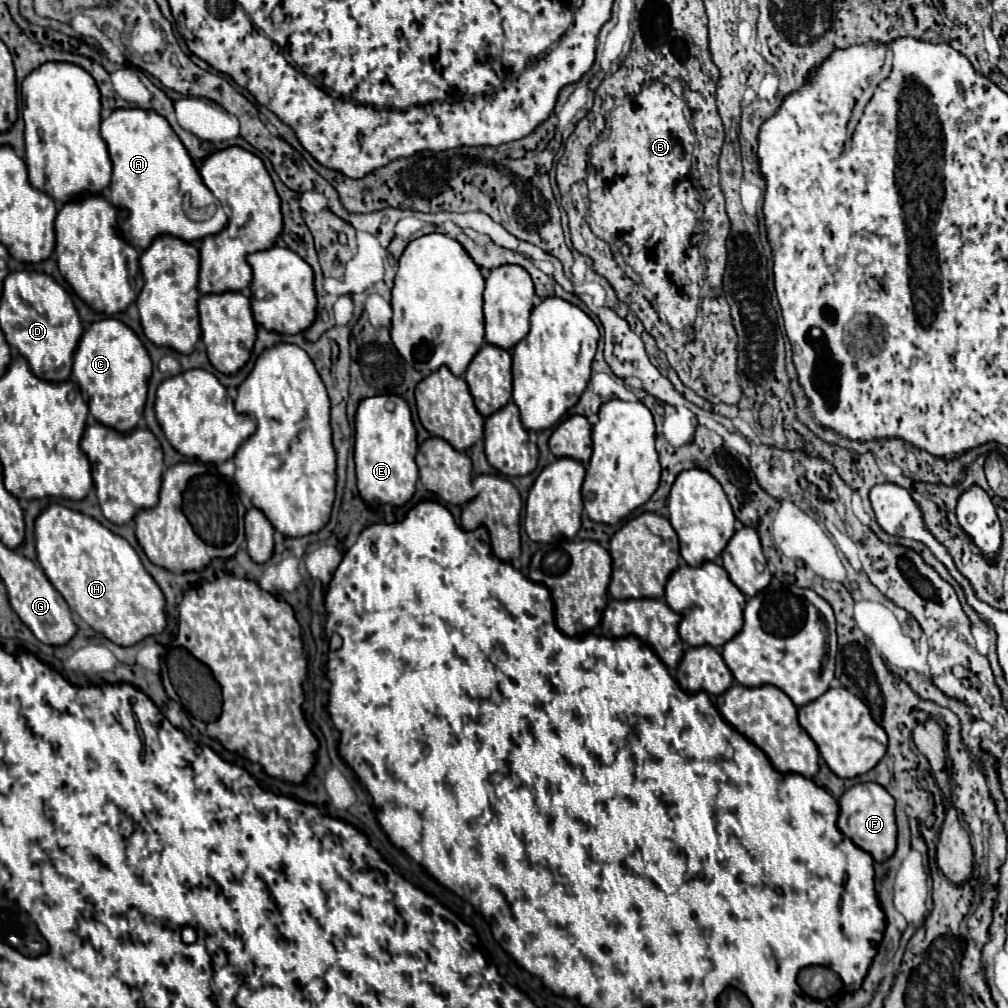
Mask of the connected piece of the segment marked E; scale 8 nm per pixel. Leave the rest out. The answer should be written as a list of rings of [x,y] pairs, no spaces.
[[[399,396],[365,398],[355,416],[355,466],[359,494],[371,508],[383,504],[401,508],[413,498],[419,478],[415,454],[417,432],[407,402]]]

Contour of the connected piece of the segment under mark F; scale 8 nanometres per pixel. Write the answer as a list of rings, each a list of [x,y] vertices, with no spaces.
[[[875,782],[857,784],[841,796],[839,802],[839,830],[851,838],[859,848],[869,852],[873,860],[885,862],[893,856],[897,848],[897,824],[895,824],[895,798]]]

